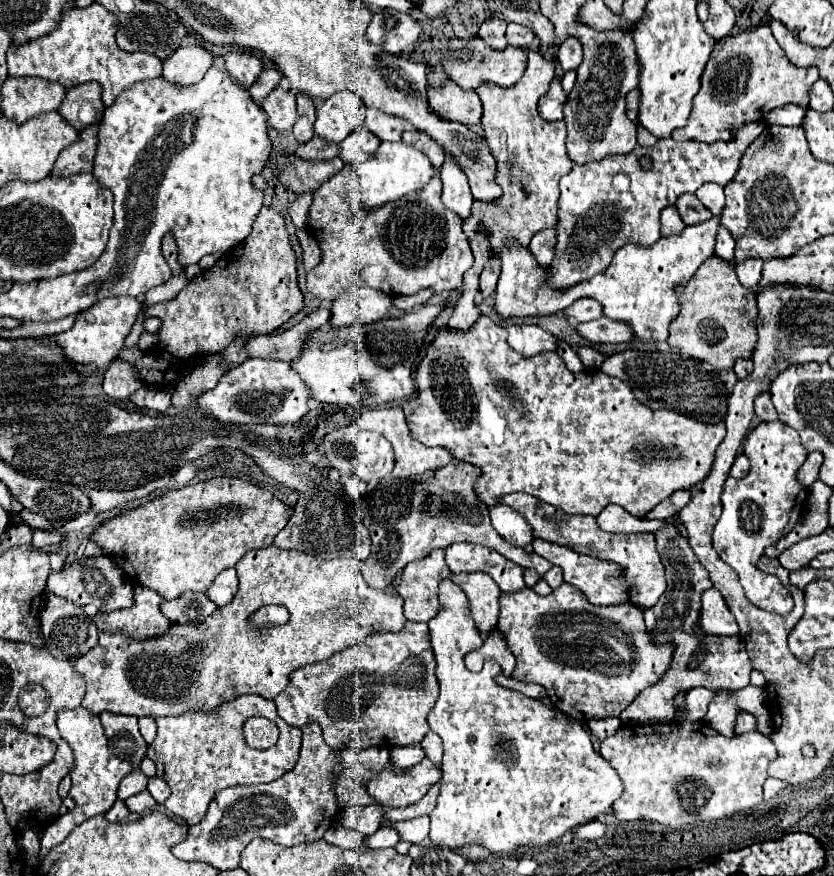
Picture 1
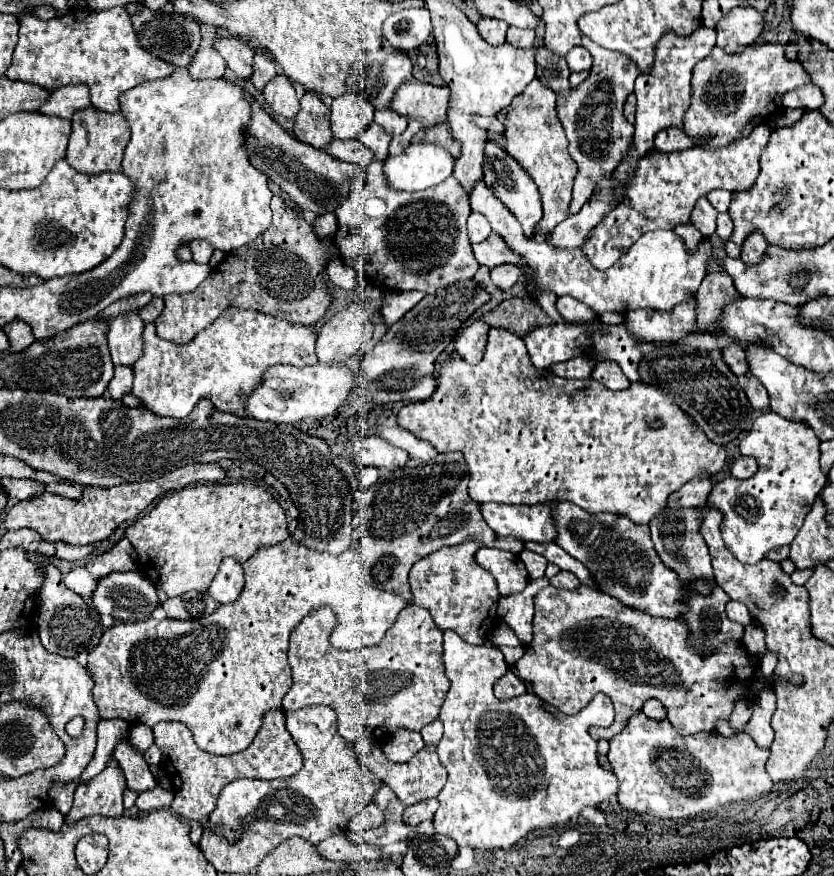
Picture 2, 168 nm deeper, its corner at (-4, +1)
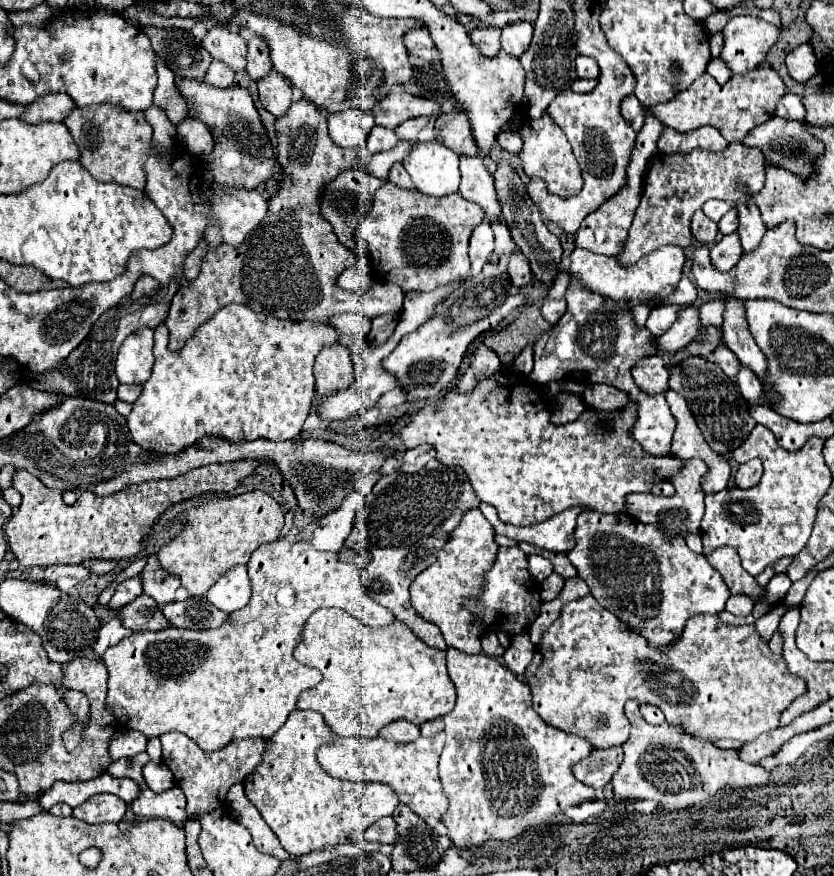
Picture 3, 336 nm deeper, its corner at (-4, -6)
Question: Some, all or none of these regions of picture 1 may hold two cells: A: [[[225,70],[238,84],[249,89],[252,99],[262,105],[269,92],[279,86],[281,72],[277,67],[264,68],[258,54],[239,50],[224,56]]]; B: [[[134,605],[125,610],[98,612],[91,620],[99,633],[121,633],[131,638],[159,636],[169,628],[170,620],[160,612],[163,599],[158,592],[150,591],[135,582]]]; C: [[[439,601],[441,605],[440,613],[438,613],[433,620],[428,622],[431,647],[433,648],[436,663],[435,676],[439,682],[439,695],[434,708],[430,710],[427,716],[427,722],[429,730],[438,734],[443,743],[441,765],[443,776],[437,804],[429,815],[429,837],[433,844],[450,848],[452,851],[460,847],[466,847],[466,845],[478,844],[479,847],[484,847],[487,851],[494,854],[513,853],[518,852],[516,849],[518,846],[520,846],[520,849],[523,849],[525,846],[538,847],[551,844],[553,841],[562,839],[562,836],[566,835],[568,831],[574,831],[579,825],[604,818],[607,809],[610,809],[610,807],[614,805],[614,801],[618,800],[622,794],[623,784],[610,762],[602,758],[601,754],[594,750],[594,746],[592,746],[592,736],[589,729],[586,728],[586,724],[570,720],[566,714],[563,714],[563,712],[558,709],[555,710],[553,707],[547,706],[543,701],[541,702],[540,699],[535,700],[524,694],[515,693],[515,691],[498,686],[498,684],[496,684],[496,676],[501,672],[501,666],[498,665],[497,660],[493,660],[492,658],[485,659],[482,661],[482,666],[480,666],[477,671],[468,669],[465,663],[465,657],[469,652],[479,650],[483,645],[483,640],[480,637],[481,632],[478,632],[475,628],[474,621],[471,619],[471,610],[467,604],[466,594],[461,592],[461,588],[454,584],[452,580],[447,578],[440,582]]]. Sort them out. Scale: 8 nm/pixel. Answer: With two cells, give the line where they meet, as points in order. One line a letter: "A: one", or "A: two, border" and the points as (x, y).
A: two, border (262, 66), (257, 78), (249, 89)
B: one
C: one

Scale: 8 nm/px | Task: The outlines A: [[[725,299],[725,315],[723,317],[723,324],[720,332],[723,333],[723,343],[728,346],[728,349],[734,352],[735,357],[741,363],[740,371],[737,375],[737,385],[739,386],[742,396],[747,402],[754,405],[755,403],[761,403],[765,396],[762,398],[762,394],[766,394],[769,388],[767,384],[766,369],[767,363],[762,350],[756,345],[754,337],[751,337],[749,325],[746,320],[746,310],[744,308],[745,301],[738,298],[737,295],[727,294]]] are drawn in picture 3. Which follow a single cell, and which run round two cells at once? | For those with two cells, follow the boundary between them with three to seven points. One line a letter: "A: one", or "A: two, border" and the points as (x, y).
A: two, border (741, 365), (749, 368), (762, 382), (762, 386), (766, 390)

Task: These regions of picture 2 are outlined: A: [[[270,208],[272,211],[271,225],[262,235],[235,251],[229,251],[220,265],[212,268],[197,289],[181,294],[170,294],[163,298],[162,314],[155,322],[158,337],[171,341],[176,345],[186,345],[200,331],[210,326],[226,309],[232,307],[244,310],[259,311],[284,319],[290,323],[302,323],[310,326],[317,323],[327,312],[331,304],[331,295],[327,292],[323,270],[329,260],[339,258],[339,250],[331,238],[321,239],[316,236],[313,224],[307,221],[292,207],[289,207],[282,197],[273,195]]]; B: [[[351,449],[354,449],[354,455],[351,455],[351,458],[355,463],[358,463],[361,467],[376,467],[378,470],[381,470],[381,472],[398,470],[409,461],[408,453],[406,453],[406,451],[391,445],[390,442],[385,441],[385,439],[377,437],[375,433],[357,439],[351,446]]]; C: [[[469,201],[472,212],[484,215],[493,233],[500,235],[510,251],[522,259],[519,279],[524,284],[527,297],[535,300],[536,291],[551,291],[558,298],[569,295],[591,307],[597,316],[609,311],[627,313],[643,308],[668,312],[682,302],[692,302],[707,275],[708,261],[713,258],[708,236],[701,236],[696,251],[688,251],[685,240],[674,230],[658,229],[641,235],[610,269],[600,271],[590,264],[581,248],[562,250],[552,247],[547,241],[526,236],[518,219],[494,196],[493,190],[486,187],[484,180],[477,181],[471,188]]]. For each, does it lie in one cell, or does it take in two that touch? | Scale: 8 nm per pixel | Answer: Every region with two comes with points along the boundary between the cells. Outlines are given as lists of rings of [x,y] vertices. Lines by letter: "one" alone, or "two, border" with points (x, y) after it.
A: one
B: one
C: one

